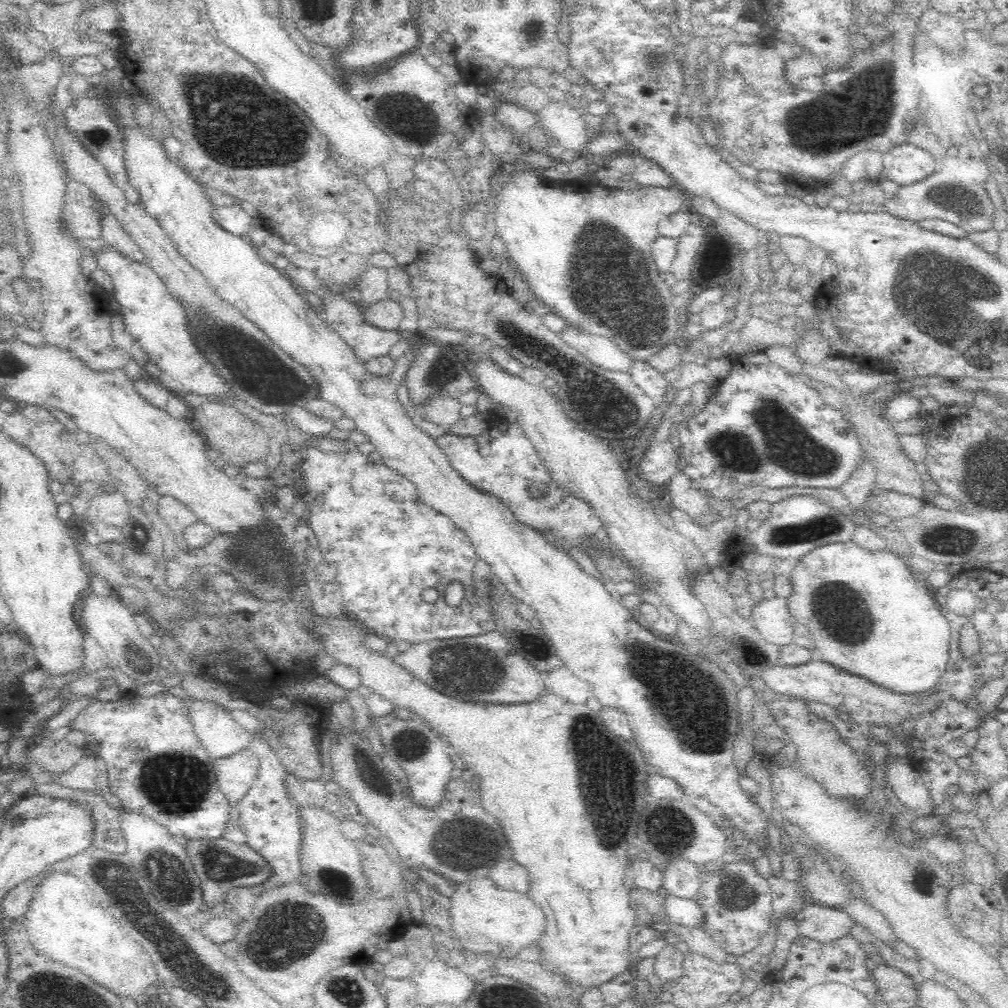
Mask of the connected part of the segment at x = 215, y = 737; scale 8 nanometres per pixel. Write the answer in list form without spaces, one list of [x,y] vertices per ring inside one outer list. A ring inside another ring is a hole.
[[[210,698],[190,699],[188,704],[188,722],[192,724],[194,732],[198,734],[202,746],[208,750],[210,758],[226,757],[230,752],[238,752],[250,742],[252,723],[245,714],[235,714],[224,704]],[[216,702],[216,704],[214,704]],[[244,724],[248,730],[244,730]]]

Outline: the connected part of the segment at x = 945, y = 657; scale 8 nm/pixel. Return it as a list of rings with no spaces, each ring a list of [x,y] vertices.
[[[852,542],[826,544],[786,567],[794,587],[788,598],[790,613],[798,628],[808,636],[818,660],[884,691],[910,697],[932,692],[942,675],[948,672],[952,627],[940,610],[932,587],[922,580],[919,567],[896,543],[873,551],[861,550]]]

